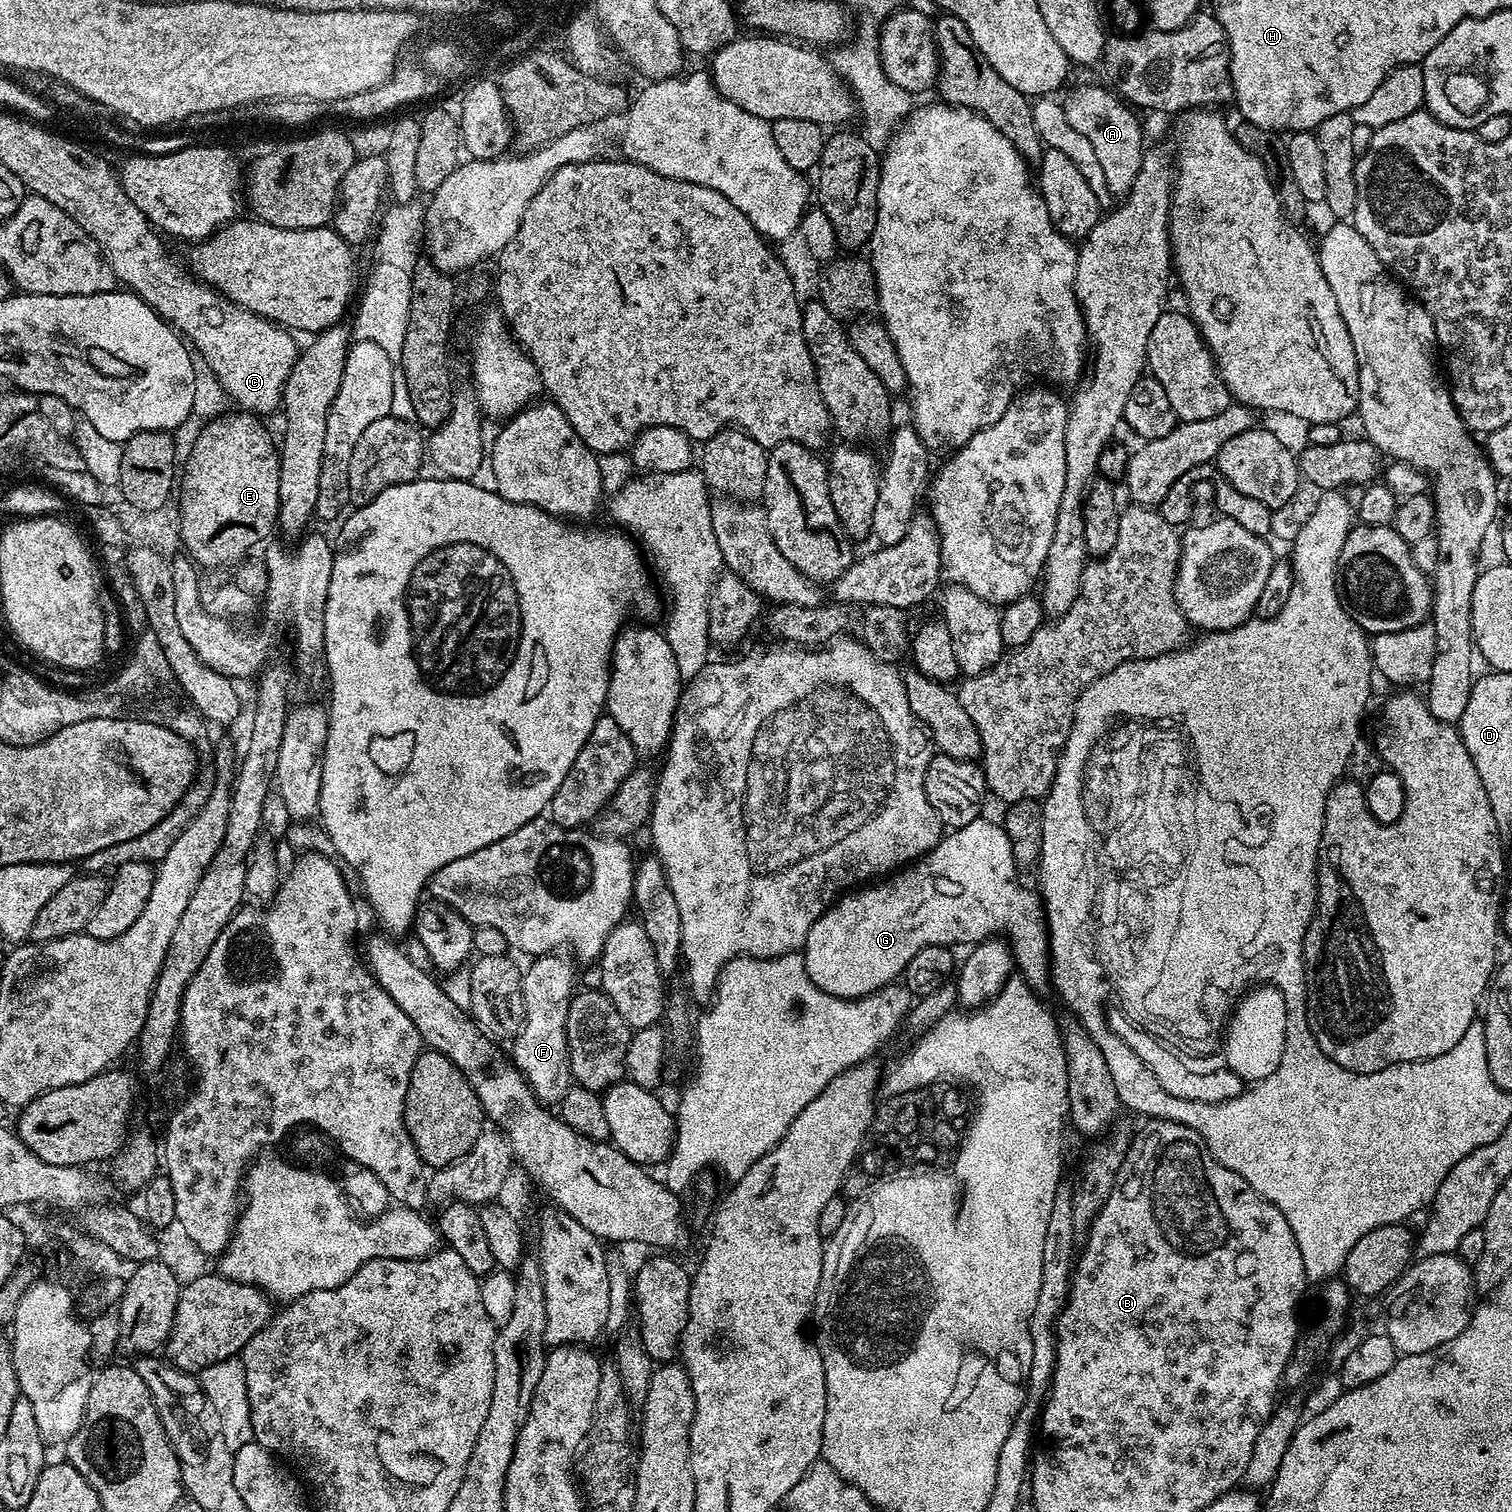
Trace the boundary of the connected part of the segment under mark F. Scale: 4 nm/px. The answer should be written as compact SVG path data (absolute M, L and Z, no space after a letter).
M564 954L537 956L531 961L529 968L523 969L524 978L524 1027L511 1041L510 1059L524 1077L532 1092L545 1106L559 1105L566 1090L573 1087L572 1067L568 1061L568 1039L566 1038L566 1018L570 1010L570 1002L577 991L576 972L572 969L573 961Z

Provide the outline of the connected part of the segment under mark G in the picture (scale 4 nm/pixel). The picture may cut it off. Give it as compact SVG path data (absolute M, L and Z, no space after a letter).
M977 818L966 826L951 829L919 860L901 867L895 874L879 882L857 887L841 895L831 908L826 909L816 919L814 926L810 926L802 949L810 982L814 982L814 986L826 994L834 994L843 1000L860 1000L887 984L899 981L910 958L914 958L914 954L926 946L971 946L1001 936L1007 939L1012 948L1012 959L1019 975L1033 989L1047 989L1050 984L1050 957L1044 901L1033 889L1031 892L1016 881L1018 869L1010 850L1010 838L1006 838L1003 827L997 821L995 824L992 820L984 819Z

